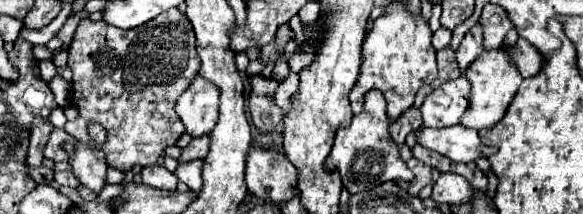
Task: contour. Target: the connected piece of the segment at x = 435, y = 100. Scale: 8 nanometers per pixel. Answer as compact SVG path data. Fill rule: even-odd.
M464 76L434 88L420 108L424 116L424 126L444 128L458 124L460 116L468 108L468 102L470 102L470 82Z

